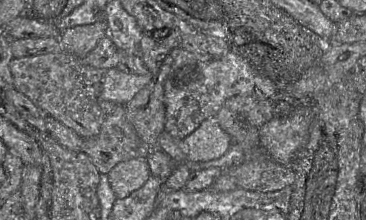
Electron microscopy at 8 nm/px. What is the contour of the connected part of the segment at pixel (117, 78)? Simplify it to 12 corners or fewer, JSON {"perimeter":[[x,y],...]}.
{"perimeter":[[107,69],[99,98],[128,103],[152,80],[152,73]]}

